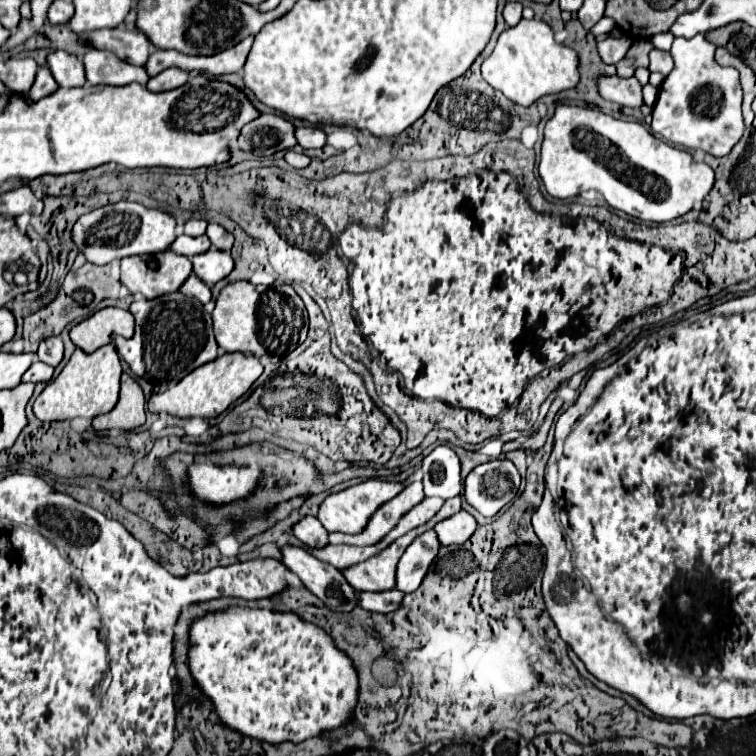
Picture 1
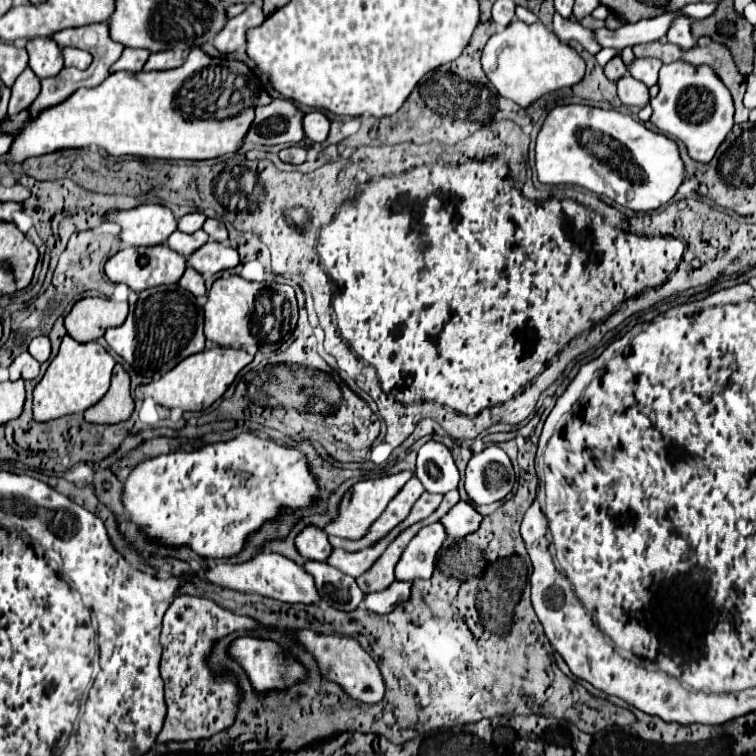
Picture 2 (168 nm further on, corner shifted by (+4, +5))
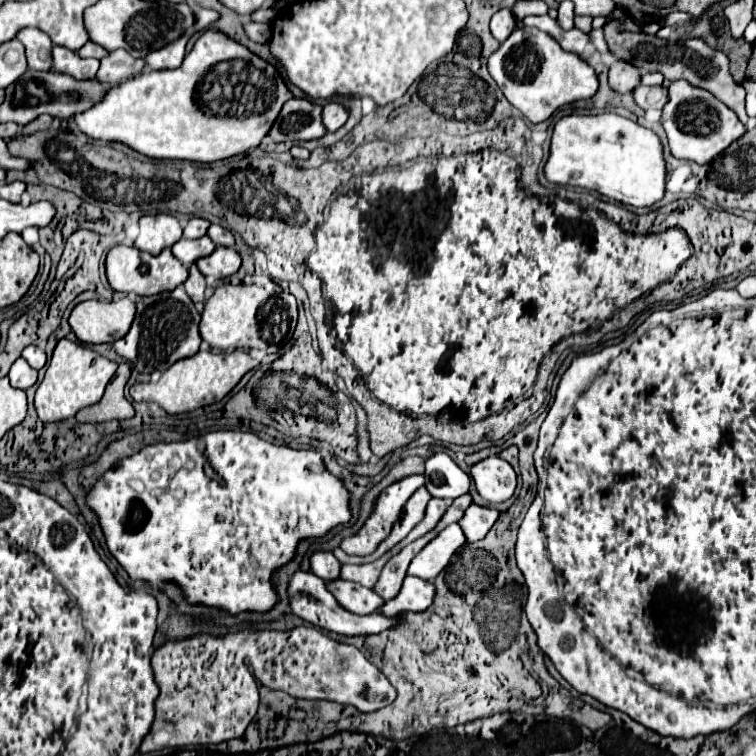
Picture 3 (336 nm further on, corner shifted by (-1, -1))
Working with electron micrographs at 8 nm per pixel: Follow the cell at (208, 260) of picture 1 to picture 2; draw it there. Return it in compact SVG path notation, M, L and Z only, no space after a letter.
M208 241L196 253L190 255L190 265L204 277L214 275L224 269L234 269L238 265L238 251L216 241Z

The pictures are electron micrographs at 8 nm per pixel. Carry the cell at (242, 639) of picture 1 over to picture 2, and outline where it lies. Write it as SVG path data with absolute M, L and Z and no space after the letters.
M240 637L230 645L230 655L248 671L254 689L284 689L304 679L304 667L288 657L278 657L278 643L256 637Z

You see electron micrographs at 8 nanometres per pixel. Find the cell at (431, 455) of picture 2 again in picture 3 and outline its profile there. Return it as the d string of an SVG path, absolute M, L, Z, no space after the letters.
M435 453L425 461L425 487L433 497L457 499L469 485L469 475L447 453Z

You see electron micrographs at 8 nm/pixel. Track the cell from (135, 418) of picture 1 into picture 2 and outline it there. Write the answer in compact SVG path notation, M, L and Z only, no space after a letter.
M116 365L108 393L92 405L92 409L84 411L84 419L88 423L120 423L126 421L132 411L134 399L130 395L130 377L122 365Z

